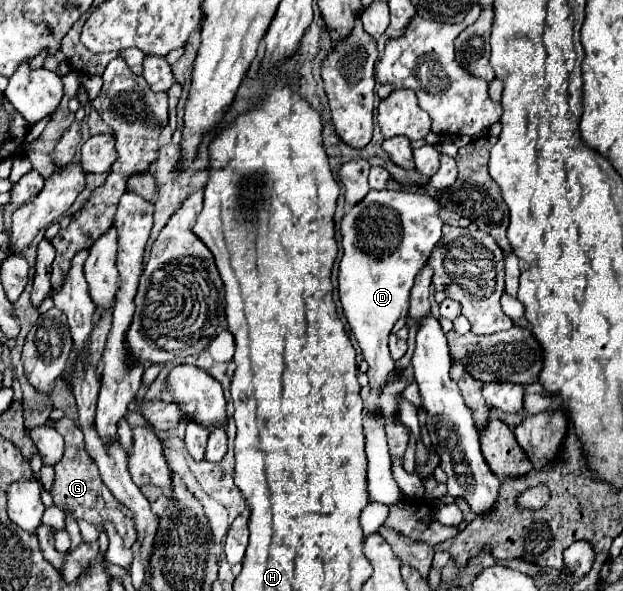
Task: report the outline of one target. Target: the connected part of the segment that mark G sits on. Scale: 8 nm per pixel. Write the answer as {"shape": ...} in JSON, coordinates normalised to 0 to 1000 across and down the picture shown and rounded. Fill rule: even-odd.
{"shape":[[[103,704],[100,711],[77,711],[77,721],[87,721],[106,745],[106,765],[103,775],[90,785],[90,816],[83,826],[83,843],[87,853],[96,856],[100,863],[116,863],[122,880],[138,880],[138,883],[151,883],[161,897],[164,897],[164,883],[177,880],[183,883],[186,897],[193,900],[199,924],[212,927],[212,920],[218,917],[218,893],[215,893],[215,873],[212,866],[199,863],[199,856],[193,856],[193,849],[186,849],[186,843],[180,839],[180,832],[167,822],[167,816],[161,812],[157,802],[157,788],[148,782],[148,775],[138,768],[135,761],[135,738],[132,728],[122,721],[122,714],[109,704]]]}

